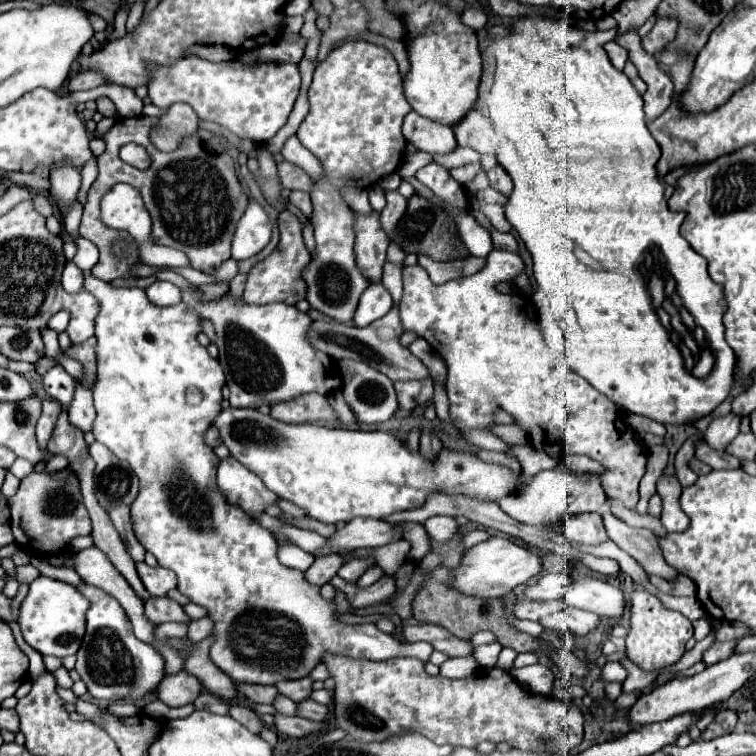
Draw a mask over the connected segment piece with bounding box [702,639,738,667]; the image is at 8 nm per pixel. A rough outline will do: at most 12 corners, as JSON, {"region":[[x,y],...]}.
{"region":[[738,639],[714,641],[702,653],[706,667],[734,655]]}

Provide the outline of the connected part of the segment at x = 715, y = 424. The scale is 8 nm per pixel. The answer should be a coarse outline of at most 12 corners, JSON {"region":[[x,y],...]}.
{"region":[[728,413],[710,423],[704,439],[724,449],[740,433],[740,415]]}

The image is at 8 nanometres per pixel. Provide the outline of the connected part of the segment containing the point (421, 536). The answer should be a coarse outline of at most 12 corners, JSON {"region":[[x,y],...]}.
{"region":[[404,523],[410,557],[420,561],[428,553],[426,529],[420,523]]}

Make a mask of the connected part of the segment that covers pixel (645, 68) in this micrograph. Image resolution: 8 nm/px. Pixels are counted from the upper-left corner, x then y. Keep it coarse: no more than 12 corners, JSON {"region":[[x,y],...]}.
{"region":[[636,29],[616,37],[648,85],[644,113],[654,121],[672,103],[674,85],[646,55]]}

